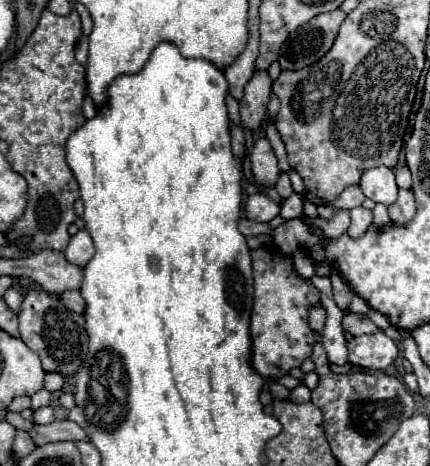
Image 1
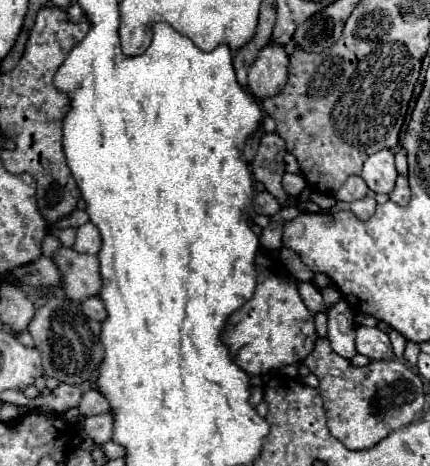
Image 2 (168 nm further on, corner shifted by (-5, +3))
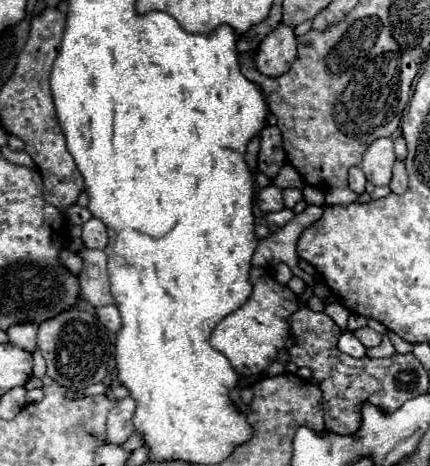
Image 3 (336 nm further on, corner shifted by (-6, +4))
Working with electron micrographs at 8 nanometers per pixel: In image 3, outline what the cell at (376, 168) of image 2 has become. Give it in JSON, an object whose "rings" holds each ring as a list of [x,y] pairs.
{"rings":[[[377,138],[363,154],[361,170],[365,172],[367,180],[375,186],[385,186],[391,180],[391,168],[395,162],[393,140],[391,138]]]}

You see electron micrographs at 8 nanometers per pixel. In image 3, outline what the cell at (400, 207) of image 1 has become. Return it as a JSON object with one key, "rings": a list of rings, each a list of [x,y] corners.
{"rings":[[[401,160],[395,162],[395,166],[393,166],[393,178],[391,178],[389,188],[395,194],[403,194],[407,190],[407,170],[405,170],[405,162],[401,162]]]}

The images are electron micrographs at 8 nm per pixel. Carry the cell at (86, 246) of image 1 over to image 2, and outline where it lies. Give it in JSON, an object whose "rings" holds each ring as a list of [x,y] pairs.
{"rings":[[[86,223],[82,227],[78,227],[78,235],[76,235],[76,243],[74,243],[74,251],[78,253],[90,253],[90,255],[96,255],[100,251],[100,245],[102,245],[102,239],[100,239],[100,233],[98,229],[92,225],[92,223]]]}

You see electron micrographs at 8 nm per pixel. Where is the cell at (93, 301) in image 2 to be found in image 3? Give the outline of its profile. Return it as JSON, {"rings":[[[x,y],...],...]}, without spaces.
{"rings":[[[103,306],[103,308],[97,308],[97,316],[99,316],[99,322],[111,330],[111,332],[117,332],[121,328],[121,316],[119,316],[119,310],[117,306]]]}

